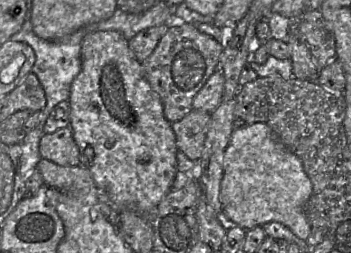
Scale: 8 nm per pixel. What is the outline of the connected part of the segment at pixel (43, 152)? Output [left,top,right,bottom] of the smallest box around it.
[39,127,80,166]

